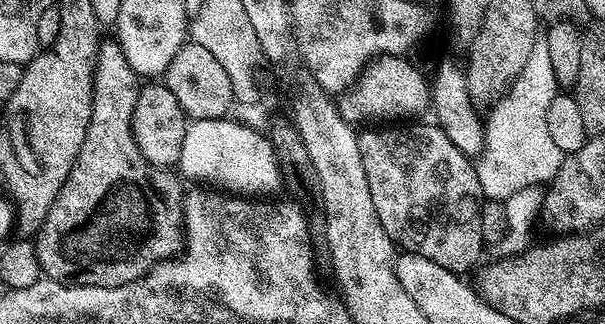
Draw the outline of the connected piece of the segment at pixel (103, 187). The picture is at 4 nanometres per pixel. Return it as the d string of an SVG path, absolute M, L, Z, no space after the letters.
M106 40L98 47L98 60L94 63L94 99L92 100L92 116L88 124L88 132L84 136L84 144L80 144L80 156L76 156L76 164L72 164L72 172L68 172L68 180L64 180L64 188L56 196L41 230L36 235L34 251L38 254L38 264L45 277L53 278L55 282L65 282L75 286L123 286L129 282L137 282L153 266L171 261L183 253L186 241L186 218L182 214L184 201L184 182L173 169L151 166L148 160L136 148L136 140L132 132L132 112L136 108L136 96L140 89L139 75L128 64L121 46L117 41Z

